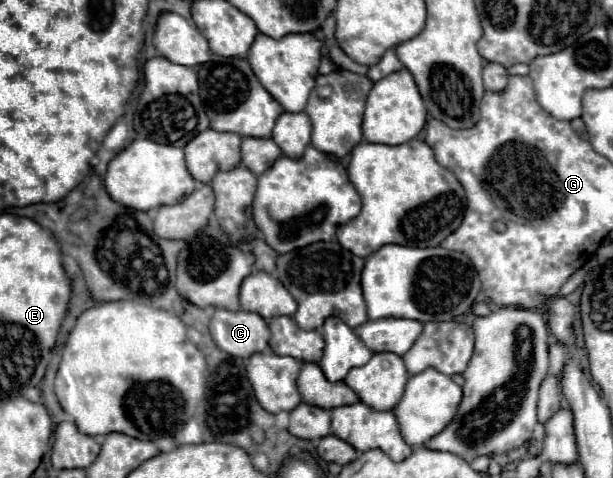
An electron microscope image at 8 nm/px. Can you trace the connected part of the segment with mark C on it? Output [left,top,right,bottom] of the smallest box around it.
[209,308,269,358]

